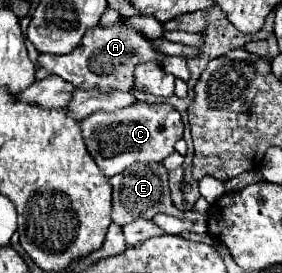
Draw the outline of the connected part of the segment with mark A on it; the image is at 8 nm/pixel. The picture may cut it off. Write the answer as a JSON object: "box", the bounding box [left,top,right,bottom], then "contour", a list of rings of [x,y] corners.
{"box":[39,21,189,93],"contour":[[[119,21],[109,27],[95,25],[95,29],[87,29],[77,49],[73,49],[71,53],[63,57],[51,57],[49,53],[39,55],[41,67],[45,67],[51,75],[59,75],[79,89],[99,89],[103,93],[131,91],[135,65],[147,63],[147,61],[159,63],[165,73],[171,73],[177,79],[183,79],[183,81],[189,79],[189,67],[187,67],[185,57],[169,57],[169,55],[155,51],[153,43],[141,33],[137,33],[131,25],[125,25],[125,21]]]}

